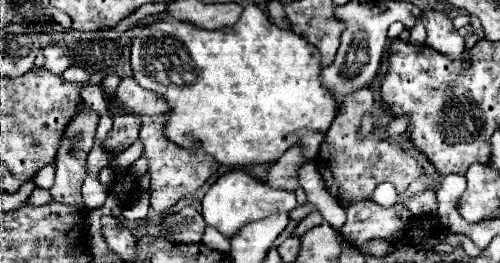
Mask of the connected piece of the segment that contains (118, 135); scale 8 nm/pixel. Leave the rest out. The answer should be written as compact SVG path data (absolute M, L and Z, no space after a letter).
M104 92L104 98L108 100L108 114L114 120L114 126L108 132L106 140L102 140L102 148L106 152L112 152L116 156L122 150L126 150L138 138L138 132L142 128L142 120L134 112L126 110L126 108L120 108L116 104L114 96L110 96L110 94Z

